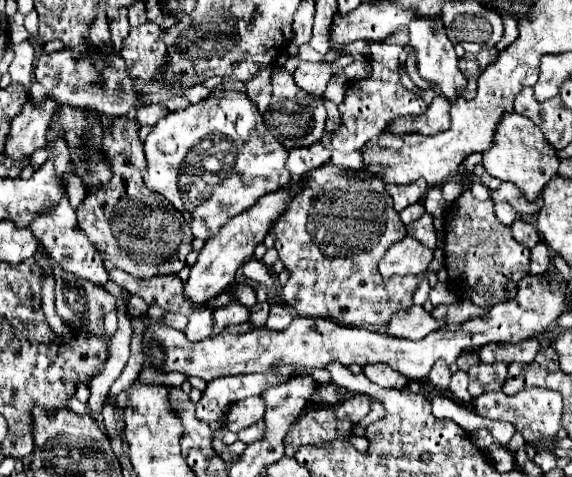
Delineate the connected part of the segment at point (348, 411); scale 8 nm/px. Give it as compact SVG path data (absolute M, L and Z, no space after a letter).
M354 394L352 398L348 398L344 404L340 404L338 408L334 408L336 412L336 418L342 420L342 418L350 418L352 424L360 422L370 410L370 398L364 396L364 394Z

